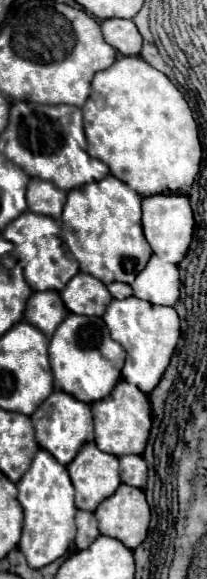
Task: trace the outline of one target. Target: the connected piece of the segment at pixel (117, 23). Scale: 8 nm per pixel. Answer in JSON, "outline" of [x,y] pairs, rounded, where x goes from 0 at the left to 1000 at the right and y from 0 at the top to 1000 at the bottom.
{"outline":[[[512,33],[493,36],[502,67],[589,95],[676,95],[686,60],[628,33]]]}

